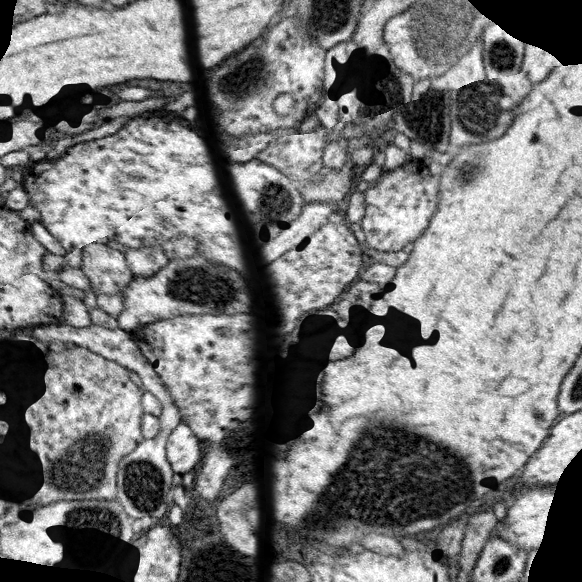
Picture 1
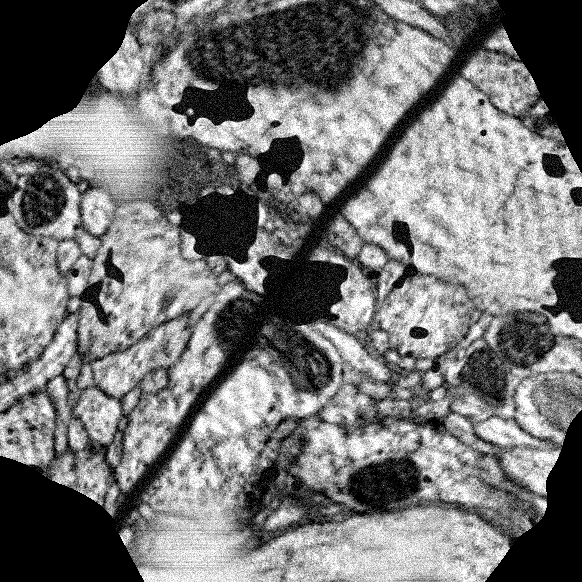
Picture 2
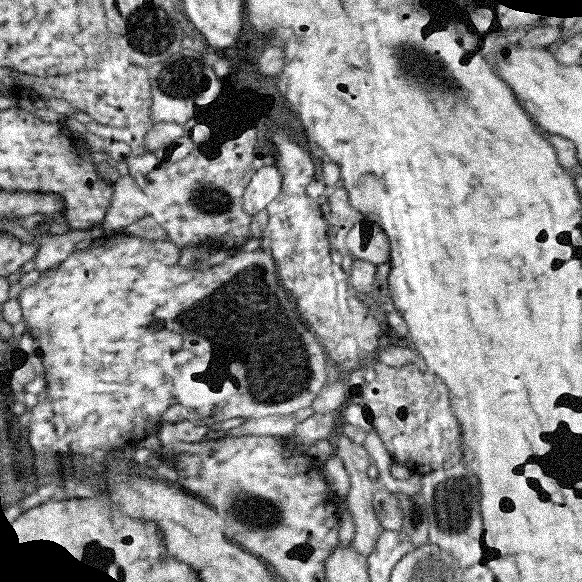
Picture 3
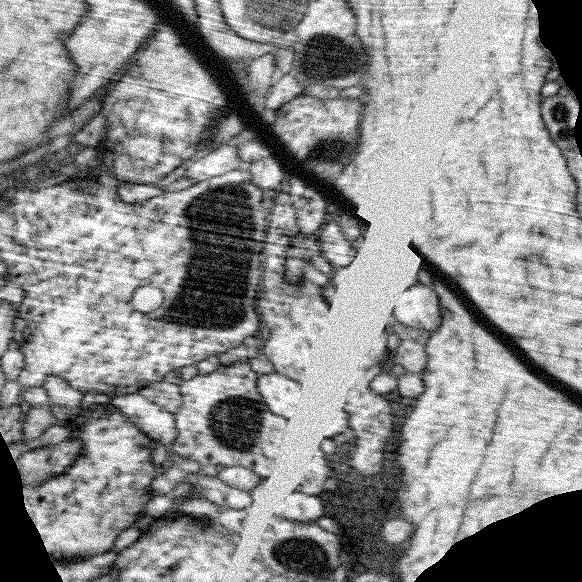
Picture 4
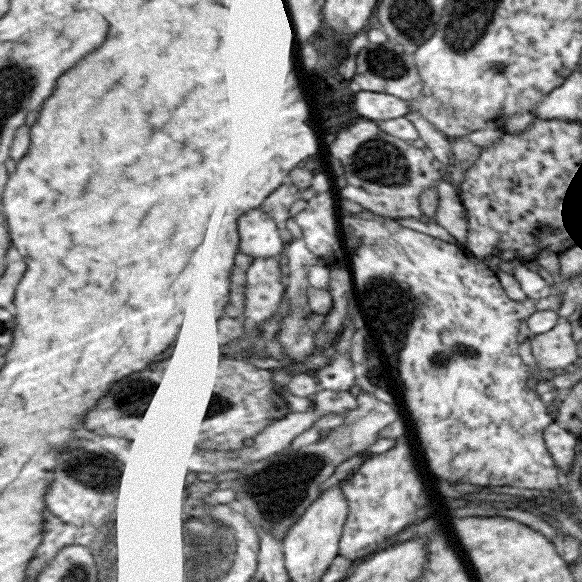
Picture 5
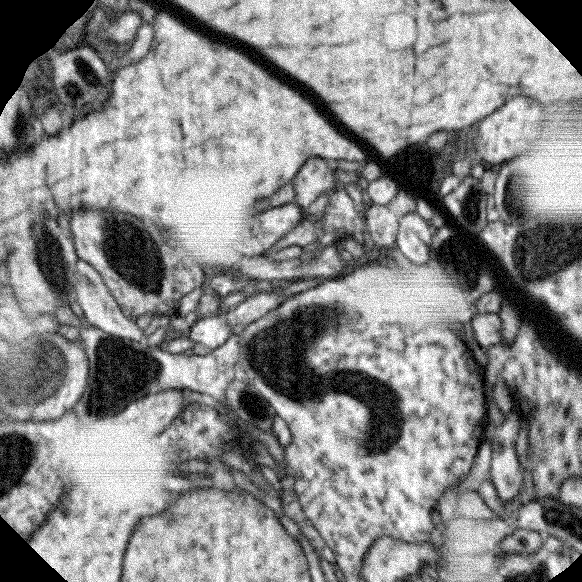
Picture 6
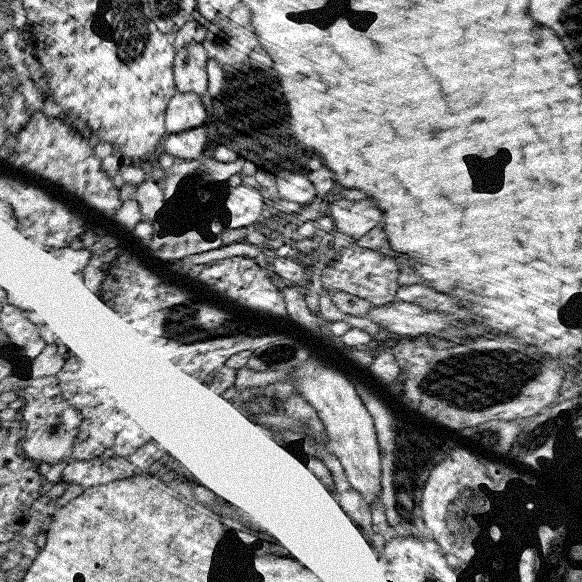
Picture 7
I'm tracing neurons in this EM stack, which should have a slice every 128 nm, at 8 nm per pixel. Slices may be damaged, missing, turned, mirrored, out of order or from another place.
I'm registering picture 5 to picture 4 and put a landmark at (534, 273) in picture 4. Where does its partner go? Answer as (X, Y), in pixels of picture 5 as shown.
(92, 242)

